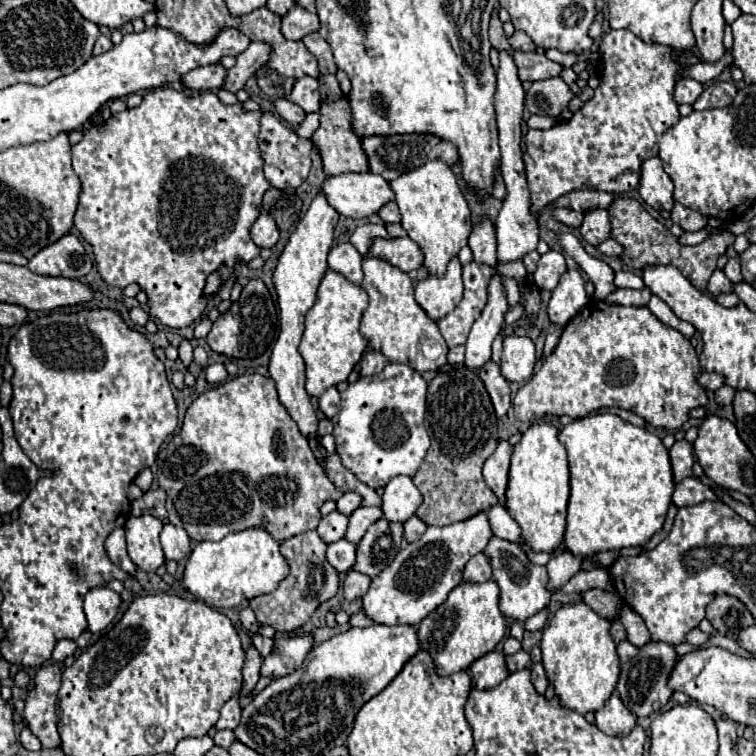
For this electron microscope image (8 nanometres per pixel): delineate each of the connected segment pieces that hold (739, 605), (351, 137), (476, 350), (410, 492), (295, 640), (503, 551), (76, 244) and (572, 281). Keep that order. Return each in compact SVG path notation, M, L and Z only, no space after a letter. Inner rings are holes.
M729 594L715 596L715 600L707 606L707 620L719 634L729 636L733 640L737 640L737 634L741 630L755 624L747 606L739 598Z
M339 98L337 102L321 104L321 126L313 134L313 144L319 146L323 156L323 170L327 176L337 176L345 172L369 172L369 158L363 150L361 140L351 132L351 114L347 108L347 100Z
M493 276L489 288L489 302L481 318L475 320L465 344L465 366L469 370L479 370L491 360L491 344L501 330L505 312L507 302L503 300L503 288L499 284L499 276Z
M395 476L383 490L383 516L389 522L405 522L423 502L419 490L409 476Z
M309 634L293 636L293 638L277 638L273 652L267 658L263 658L261 676L281 678L295 672L303 664L311 646L313 646L313 638Z
M491 538L491 544L483 552L487 552L487 556L491 556L491 560L493 560L493 580L497 582L497 586L501 590L499 606L507 618L525 622L527 618L531 618L537 612L541 612L543 608L547 608L547 604L551 600L551 592L547 590L545 566L537 566L537 564L529 562L525 552L517 544L511 544L511 542L499 540L499 538Z
M67 234L55 244L43 248L27 264L31 272L41 276L63 276L77 280L83 280L91 272L91 266L93 264L85 254L83 244L73 234Z
M571 268L561 276L559 286L553 290L547 312L555 326L565 326L587 302L583 276L579 270Z

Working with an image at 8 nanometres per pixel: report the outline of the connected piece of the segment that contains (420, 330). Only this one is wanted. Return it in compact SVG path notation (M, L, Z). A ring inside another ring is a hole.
M363 258L363 284L361 288L369 294L369 306L363 312L361 320L361 332L369 340L373 348L379 348L389 362L399 362L399 364L409 364L417 372L429 372L437 370L447 364L447 344L437 328L437 322L427 316L427 312L417 304L413 296L413 282L409 274L399 270L397 266L389 264L383 258ZM435 340L441 344L441 354L435 360L429 360L423 354L423 344Z

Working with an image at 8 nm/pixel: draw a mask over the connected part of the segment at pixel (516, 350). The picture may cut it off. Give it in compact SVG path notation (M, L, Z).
M509 336L503 340L501 374L509 382L525 382L535 368L535 346L529 338Z

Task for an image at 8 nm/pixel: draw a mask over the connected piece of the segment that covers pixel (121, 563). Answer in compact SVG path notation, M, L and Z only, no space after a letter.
M115 528L107 540L105 540L105 552L109 556L109 560L113 564L117 564L121 570L129 572L131 576L135 576L135 564L131 562L129 554L127 554L127 546L125 546L125 532L123 528Z

